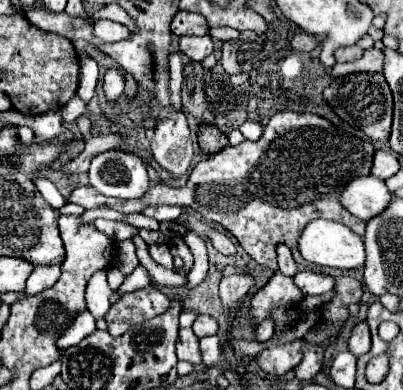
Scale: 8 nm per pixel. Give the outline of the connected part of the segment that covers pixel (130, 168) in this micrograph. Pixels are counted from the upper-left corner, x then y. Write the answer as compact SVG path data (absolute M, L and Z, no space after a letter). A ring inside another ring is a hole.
M108 150L92 158L90 186L104 196L142 198L148 190L146 162L138 154Z

